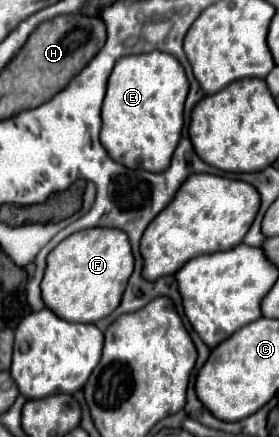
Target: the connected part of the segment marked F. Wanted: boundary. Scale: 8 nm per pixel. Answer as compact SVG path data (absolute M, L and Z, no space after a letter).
M87 228L75 232L59 242L47 256L47 270L41 282L43 302L49 310L69 322L97 322L119 306L133 266L135 258L123 230Z

